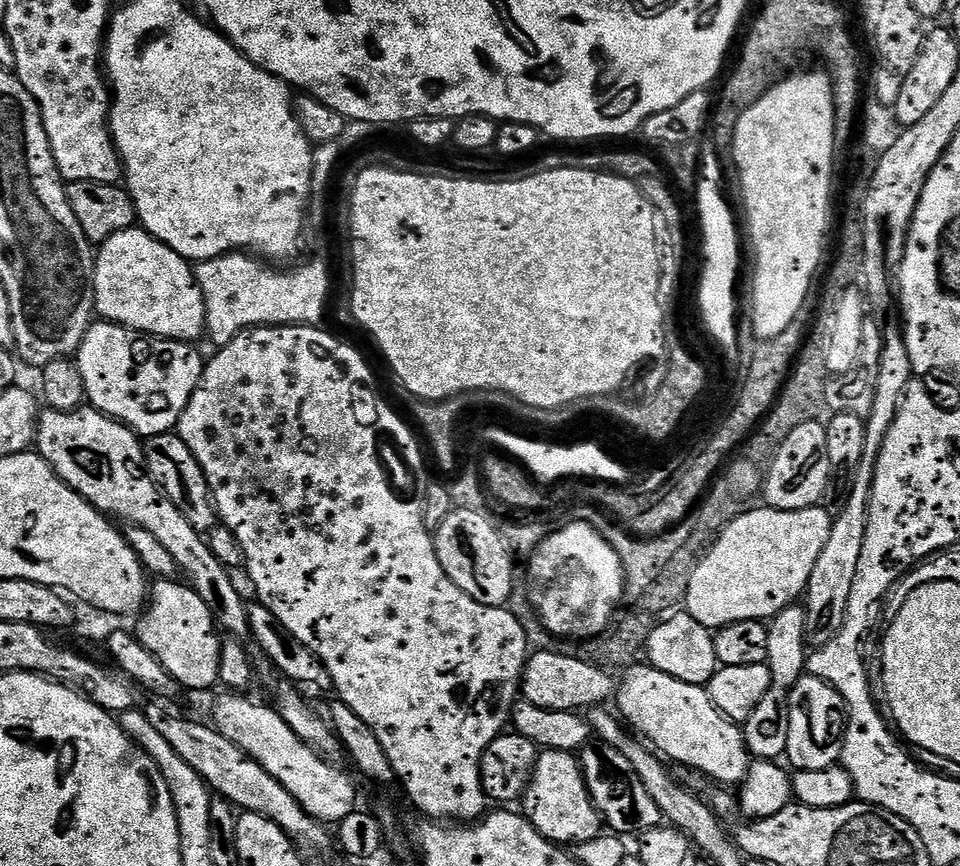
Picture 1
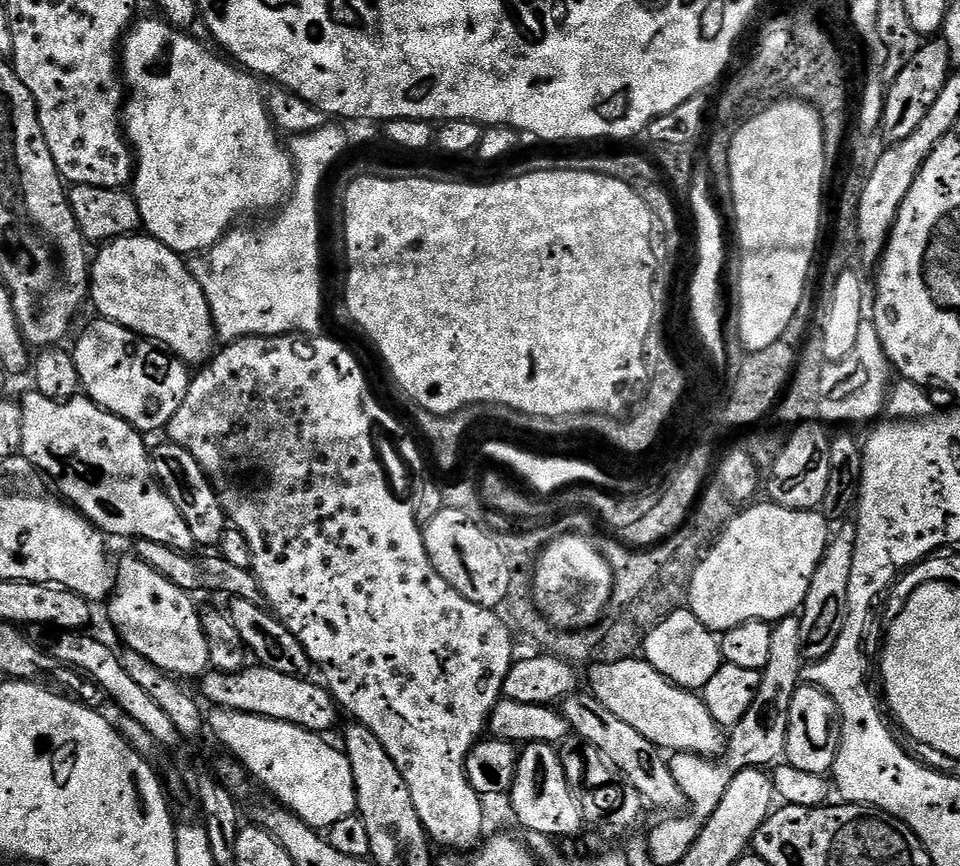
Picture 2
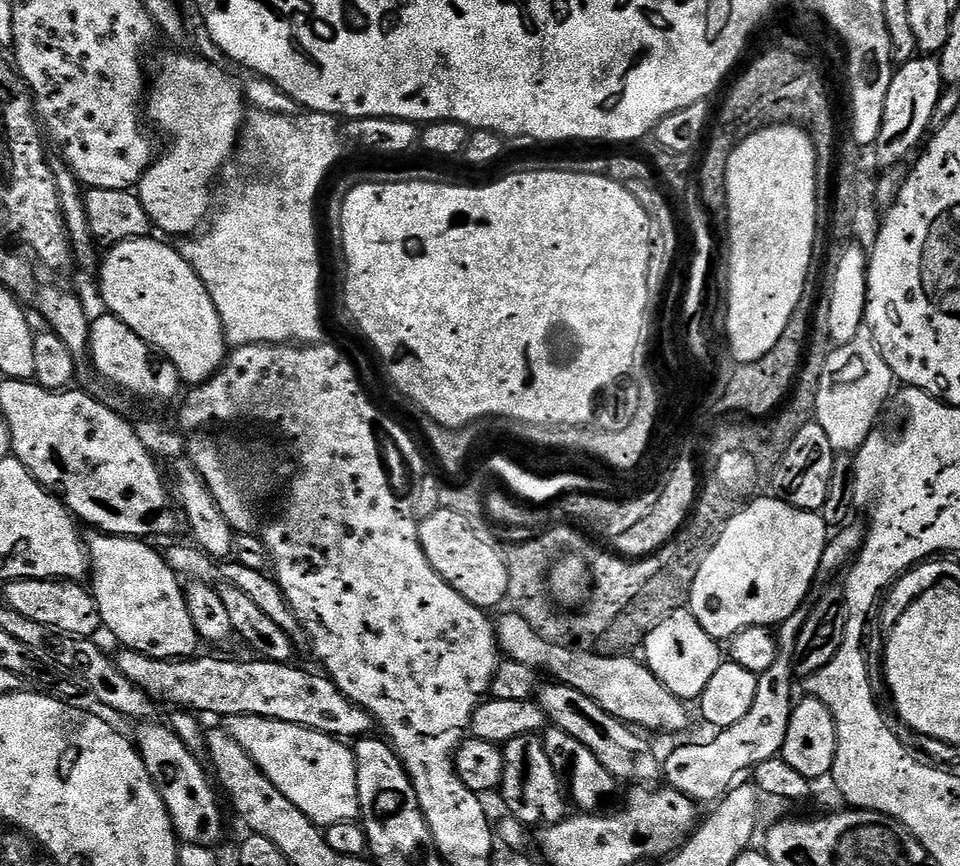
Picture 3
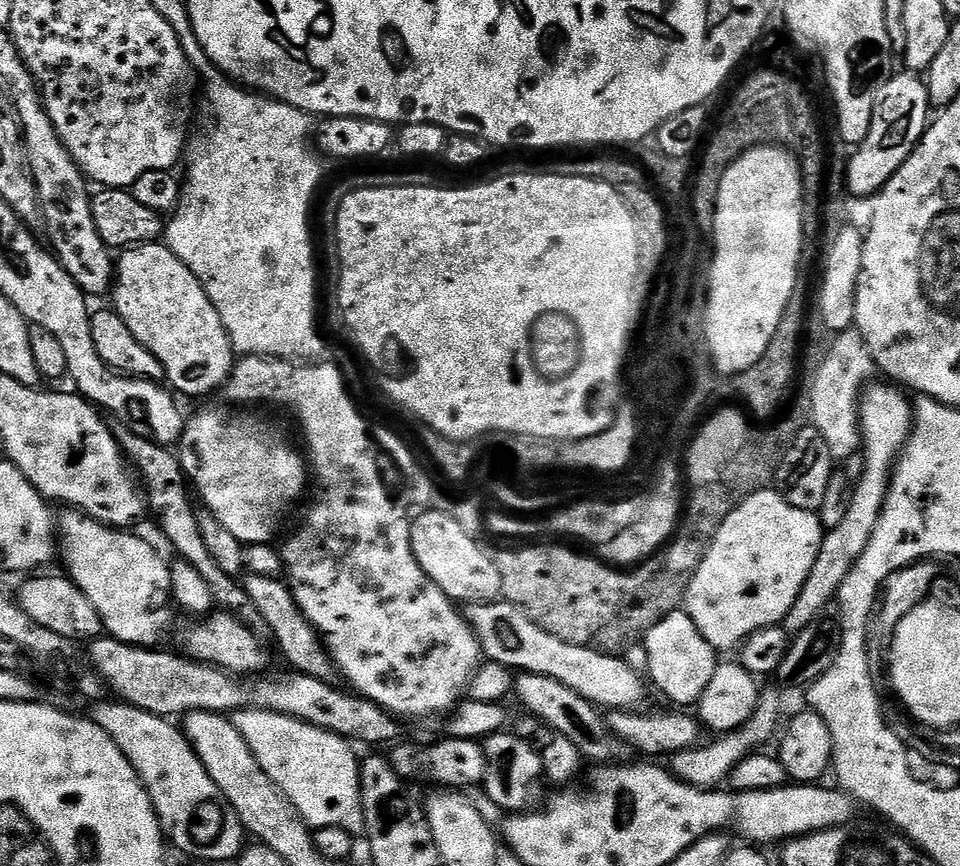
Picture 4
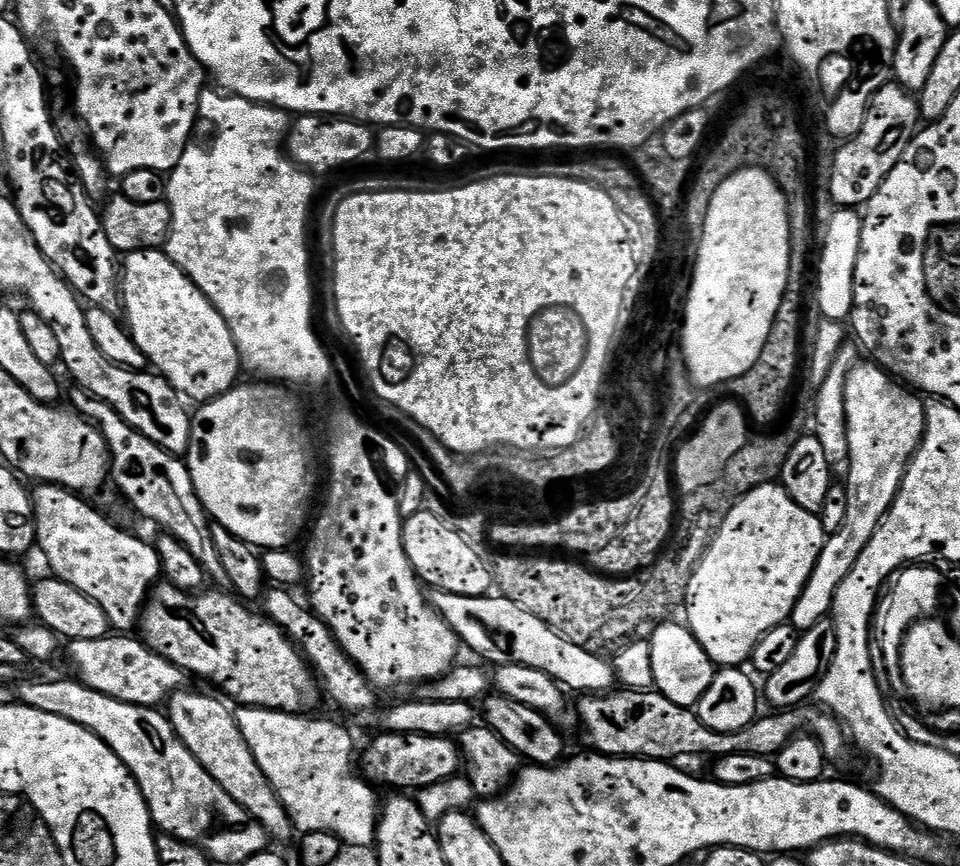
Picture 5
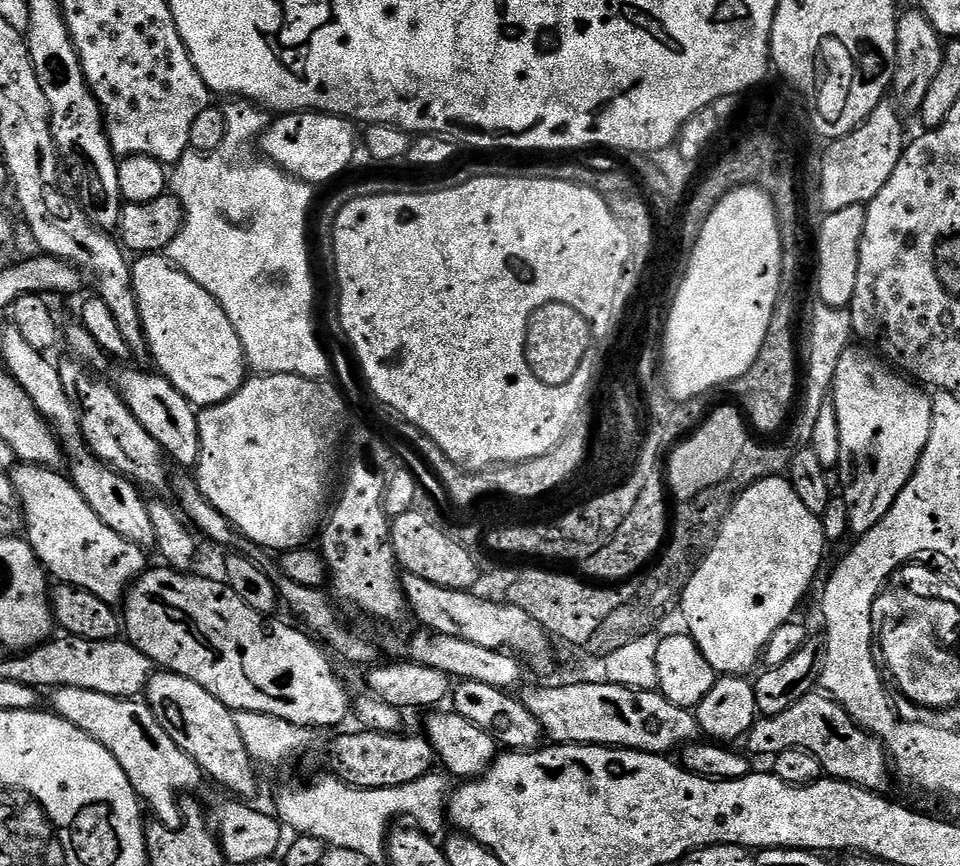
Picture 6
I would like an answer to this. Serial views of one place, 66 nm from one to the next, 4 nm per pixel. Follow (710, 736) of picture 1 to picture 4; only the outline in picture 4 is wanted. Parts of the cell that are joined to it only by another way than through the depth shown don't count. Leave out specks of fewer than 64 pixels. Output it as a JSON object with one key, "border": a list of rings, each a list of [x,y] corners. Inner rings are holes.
{"border":[[[507,602],[469,604],[463,614],[478,638],[481,653],[491,663],[501,664],[517,673],[533,672],[554,678],[604,710],[632,710],[643,705],[640,704],[644,700],[641,673],[633,670],[627,659],[562,642],[562,638],[554,638],[554,634],[539,628],[521,608]]]}

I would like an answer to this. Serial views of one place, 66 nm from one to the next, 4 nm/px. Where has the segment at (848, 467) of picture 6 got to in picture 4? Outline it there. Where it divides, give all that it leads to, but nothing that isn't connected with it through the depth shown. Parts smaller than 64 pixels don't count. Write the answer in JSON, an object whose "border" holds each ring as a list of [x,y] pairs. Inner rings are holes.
{"border":[[[888,382],[883,383],[873,383],[863,389],[859,414],[864,469],[860,472],[860,480],[858,476],[852,489],[852,501],[850,510],[846,510],[846,518],[842,518],[838,527],[825,531],[818,558],[814,562],[814,570],[810,570],[810,578],[806,578],[794,606],[782,621],[783,628],[789,634],[798,634],[803,628],[809,628],[827,609],[824,607],[839,597],[842,582],[846,582],[850,570],[854,570],[858,558],[862,558],[862,550],[866,550],[880,521],[897,459],[903,453],[914,427],[913,401],[908,401],[899,387]]]}

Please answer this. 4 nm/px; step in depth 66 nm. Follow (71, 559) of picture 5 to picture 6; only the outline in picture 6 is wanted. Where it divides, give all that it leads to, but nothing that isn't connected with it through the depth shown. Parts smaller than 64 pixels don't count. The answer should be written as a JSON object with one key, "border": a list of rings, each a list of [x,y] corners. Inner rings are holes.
{"border":[[[23,462],[15,465],[16,469],[11,469],[12,485],[16,491],[16,496],[20,499],[20,508],[24,512],[23,527],[28,528],[26,539],[34,550],[34,554],[44,565],[49,577],[60,584],[69,584],[71,588],[81,588],[98,598],[102,598],[106,603],[113,606],[119,605],[123,601],[133,580],[137,580],[140,573],[145,571],[144,564],[145,549],[136,544],[131,544],[122,534],[110,530],[94,514],[94,510],[82,498],[82,494],[73,486],[71,479],[64,476],[52,466],[43,464],[26,464]]]}

